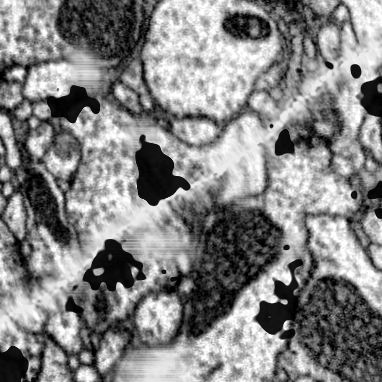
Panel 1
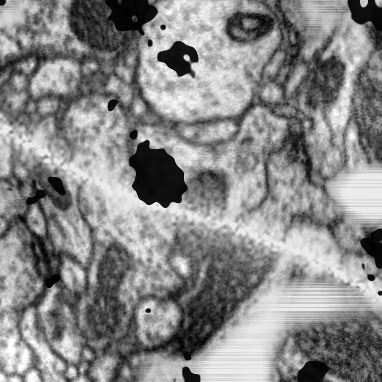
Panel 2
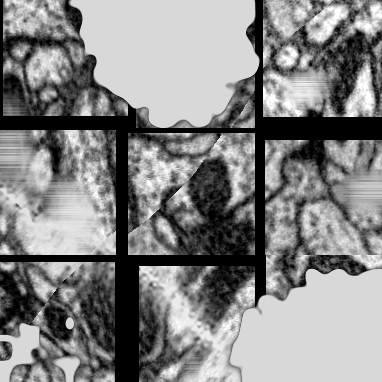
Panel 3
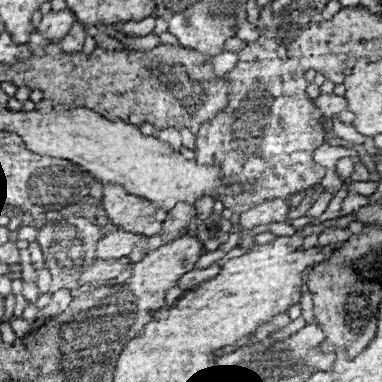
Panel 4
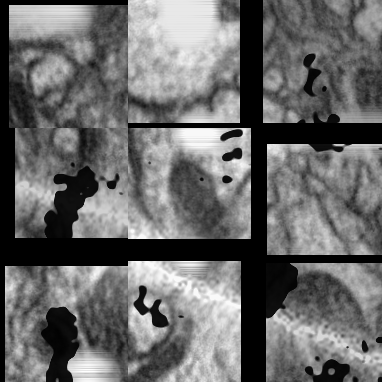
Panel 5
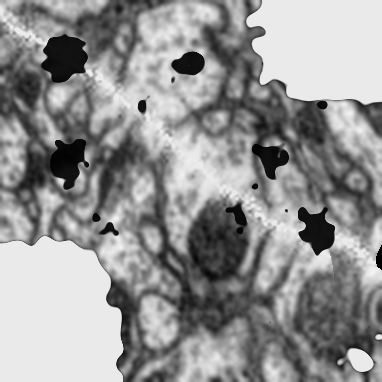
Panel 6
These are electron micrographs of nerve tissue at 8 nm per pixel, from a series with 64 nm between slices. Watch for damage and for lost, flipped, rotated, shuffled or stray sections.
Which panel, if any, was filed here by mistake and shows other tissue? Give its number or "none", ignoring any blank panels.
4

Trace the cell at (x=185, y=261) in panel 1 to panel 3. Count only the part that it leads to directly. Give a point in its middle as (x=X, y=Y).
(x=166, y=230)

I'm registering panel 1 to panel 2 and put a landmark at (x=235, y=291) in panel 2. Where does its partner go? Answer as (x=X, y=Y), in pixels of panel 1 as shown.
(x=233, y=276)

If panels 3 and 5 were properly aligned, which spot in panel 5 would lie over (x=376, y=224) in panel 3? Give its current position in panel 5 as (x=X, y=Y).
(x=367, y=241)

